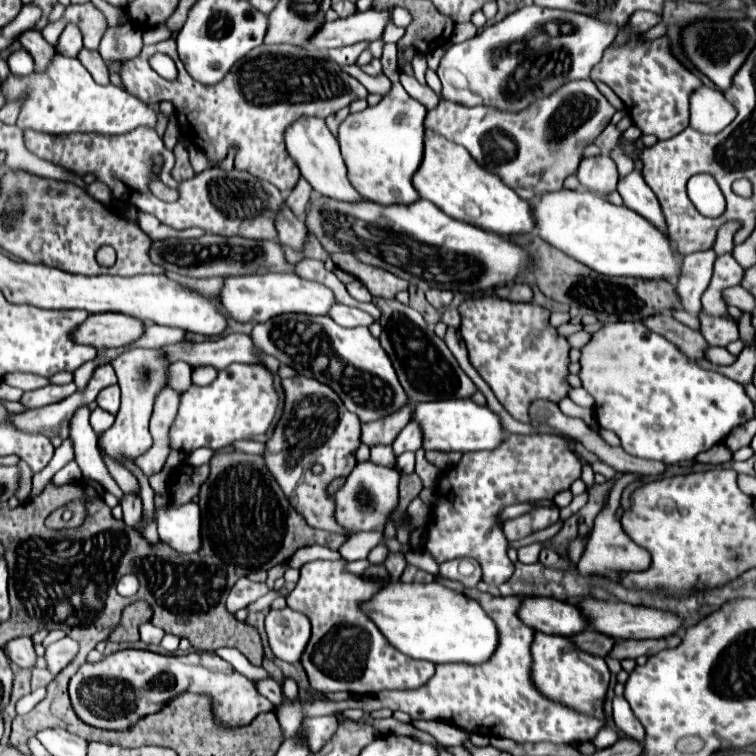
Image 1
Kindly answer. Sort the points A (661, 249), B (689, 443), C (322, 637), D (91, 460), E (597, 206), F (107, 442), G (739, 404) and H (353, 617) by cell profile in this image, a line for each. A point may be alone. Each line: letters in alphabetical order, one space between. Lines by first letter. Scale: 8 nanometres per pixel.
A E
B G
C H
D
F

